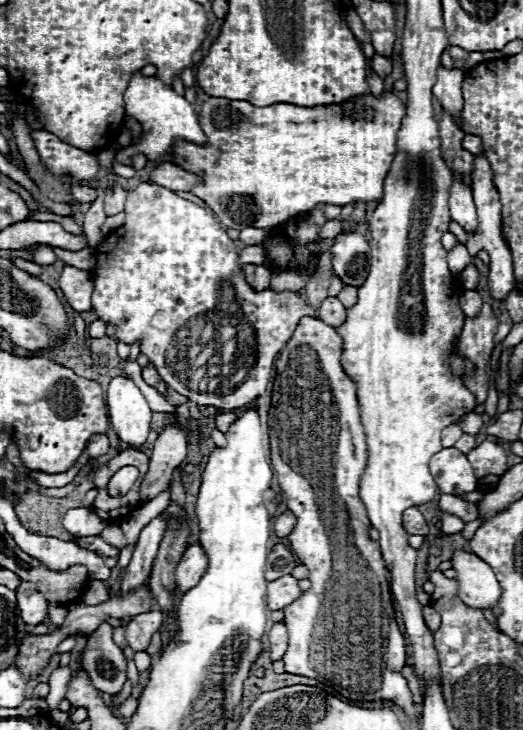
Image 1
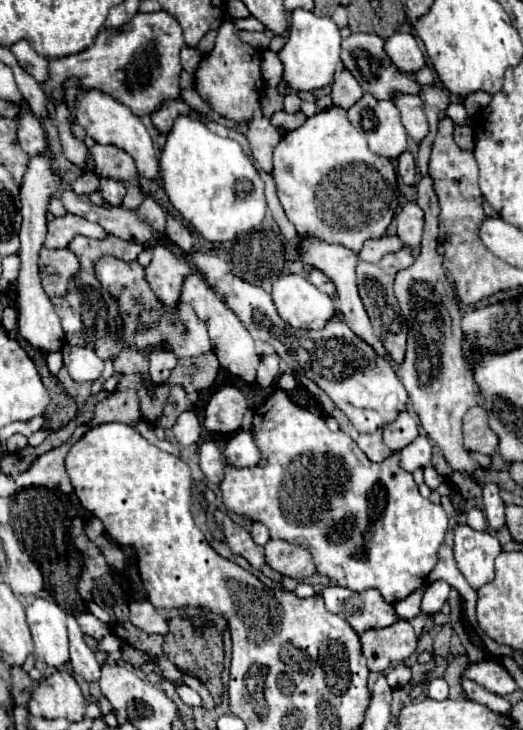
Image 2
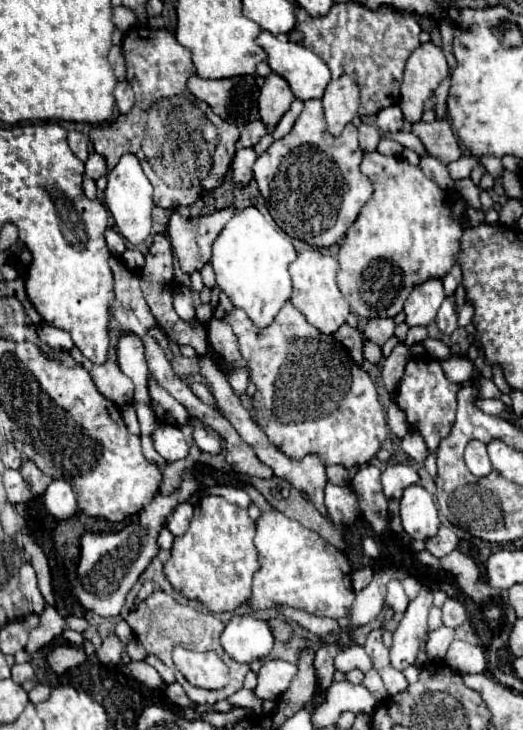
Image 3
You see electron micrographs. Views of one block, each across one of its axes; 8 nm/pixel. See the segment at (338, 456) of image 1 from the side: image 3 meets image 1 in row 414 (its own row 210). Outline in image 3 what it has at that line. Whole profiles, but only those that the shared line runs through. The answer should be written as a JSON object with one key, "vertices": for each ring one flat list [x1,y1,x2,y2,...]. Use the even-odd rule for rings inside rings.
{"vertices":[[308,100,304,104,304,110,300,118,296,120,290,134,276,140,262,156,258,156,254,164,254,180,258,184,258,190,262,198,266,200,266,206,280,226,280,212,284,214,284,222,288,222,294,230,294,238,316,246,316,248,330,248,338,244,346,230,354,224,354,220,360,214,360,208,370,200,372,196,372,184,370,180,360,172,360,160,362,150,358,146,358,130,354,124,348,124,340,136,332,136,326,128,324,110,320,100]]}

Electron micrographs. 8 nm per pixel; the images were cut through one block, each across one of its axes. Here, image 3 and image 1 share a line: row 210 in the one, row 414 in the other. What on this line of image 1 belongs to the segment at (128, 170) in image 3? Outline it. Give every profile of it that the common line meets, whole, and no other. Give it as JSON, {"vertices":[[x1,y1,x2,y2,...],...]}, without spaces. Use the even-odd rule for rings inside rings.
{"vertices":[[114,376,106,400,110,422,118,438,130,446,142,446,150,432,152,410,140,388,126,376]]}

